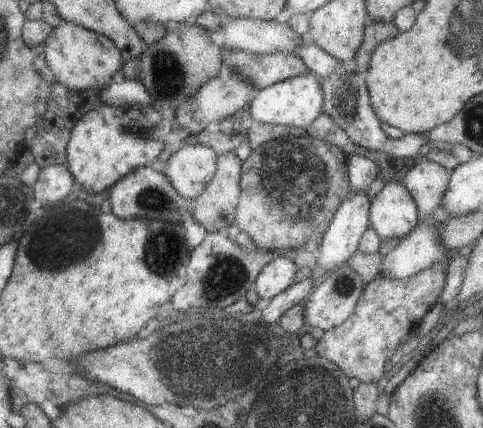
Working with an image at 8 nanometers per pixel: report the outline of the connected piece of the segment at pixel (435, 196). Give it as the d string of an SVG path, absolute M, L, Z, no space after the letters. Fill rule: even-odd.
M423 159L404 176L403 185L410 191L419 210L419 222L442 202L451 172L441 164Z

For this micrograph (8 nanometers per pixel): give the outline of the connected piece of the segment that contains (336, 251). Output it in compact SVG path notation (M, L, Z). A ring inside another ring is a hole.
M366 191L357 193L350 192L342 204L336 209L328 228L322 235L321 242L318 244L318 257L316 265L312 268L311 277L318 283L330 271L341 267L348 262L348 259L358 251L360 239L369 227L369 208L371 202L368 200Z

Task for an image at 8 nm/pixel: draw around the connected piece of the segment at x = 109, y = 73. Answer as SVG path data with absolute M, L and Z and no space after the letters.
M64 20L46 38L44 52L55 82L76 92L107 87L124 64L122 53L107 36Z

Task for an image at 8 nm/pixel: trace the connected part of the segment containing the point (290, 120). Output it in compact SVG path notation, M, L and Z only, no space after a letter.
M308 71L256 91L248 106L250 116L256 123L272 123L304 129L322 110L323 92L319 78L315 72Z

